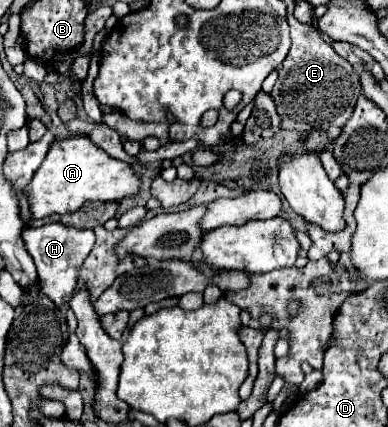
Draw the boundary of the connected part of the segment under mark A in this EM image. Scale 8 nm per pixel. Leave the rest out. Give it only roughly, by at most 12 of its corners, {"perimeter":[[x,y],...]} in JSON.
{"perimeter":[[86,135],[58,139],[26,193],[34,219],[140,193]]}

